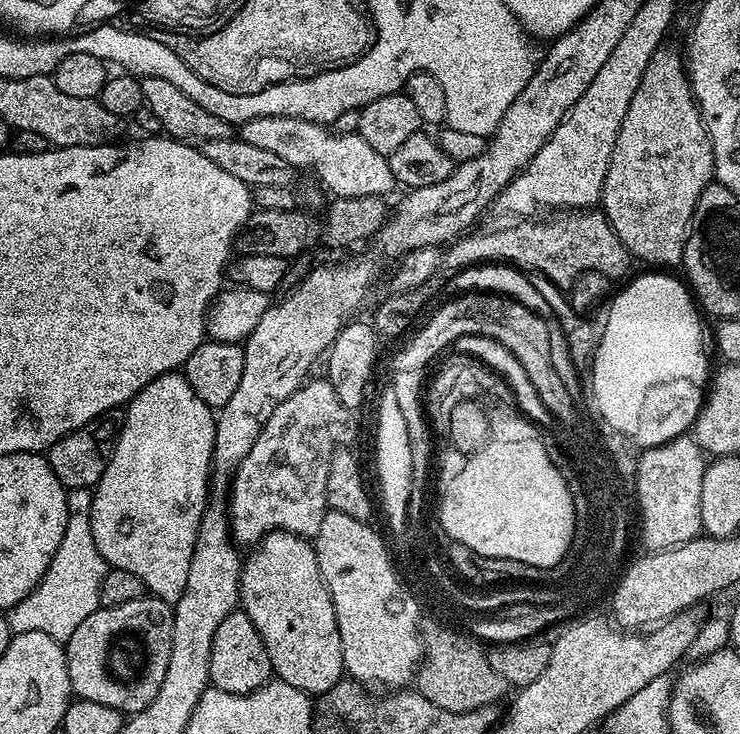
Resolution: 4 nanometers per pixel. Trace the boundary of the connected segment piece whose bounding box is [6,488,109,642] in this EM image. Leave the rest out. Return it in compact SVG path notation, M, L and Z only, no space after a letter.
M73 488L68 492L66 530L62 542L58 542L58 550L54 550L54 558L50 558L46 574L29 596L22 598L16 607L7 609L8 627L13 633L41 632L66 642L100 607L102 578L109 567L102 554L98 554L98 546L94 546L94 530L90 526L92 493L90 488Z

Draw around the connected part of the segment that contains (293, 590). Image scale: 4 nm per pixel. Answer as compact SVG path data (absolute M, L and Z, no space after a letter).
M270 532L249 552L252 553L240 565L238 604L250 622L254 622L254 630L258 630L266 646L266 654L270 654L273 673L290 686L309 694L330 690L345 675L342 638L338 634L334 602L320 577L315 547L293 532Z

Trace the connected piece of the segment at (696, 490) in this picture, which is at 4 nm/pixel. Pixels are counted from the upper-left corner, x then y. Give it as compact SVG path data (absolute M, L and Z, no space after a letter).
M691 435L679 436L665 444L645 448L635 461L637 490L635 503L640 506L640 532L644 535L645 549L677 548L696 539L702 532L702 478L706 467L705 453L701 452Z

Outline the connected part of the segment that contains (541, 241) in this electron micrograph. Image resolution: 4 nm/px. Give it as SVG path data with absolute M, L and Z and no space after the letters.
M568 210L563 214L552 214L549 220L541 218L524 218L519 222L508 222L505 228L496 228L493 232L476 232L465 234L455 242L447 245L442 260L452 267L452 270L471 268L473 265L485 265L489 262L507 262L518 269L529 273L541 272L552 284L557 284L563 290L571 289L574 281L584 272L601 272L609 278L620 276L628 268L630 253L628 247L614 234L610 222L600 210Z

